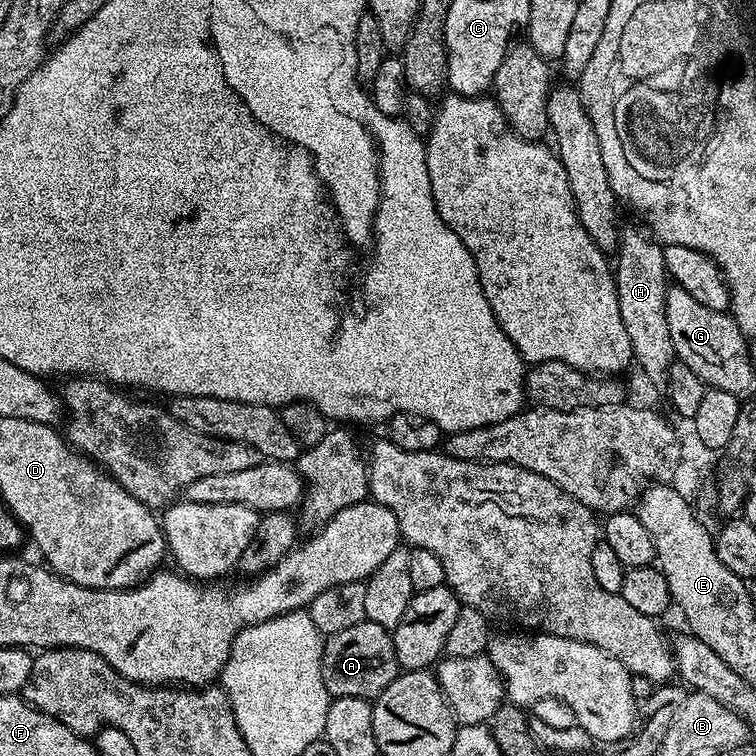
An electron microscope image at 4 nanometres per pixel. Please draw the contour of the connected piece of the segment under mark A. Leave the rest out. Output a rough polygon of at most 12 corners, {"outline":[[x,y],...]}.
{"outline":[[365,618],[327,637],[329,697],[373,701],[402,669]]}

